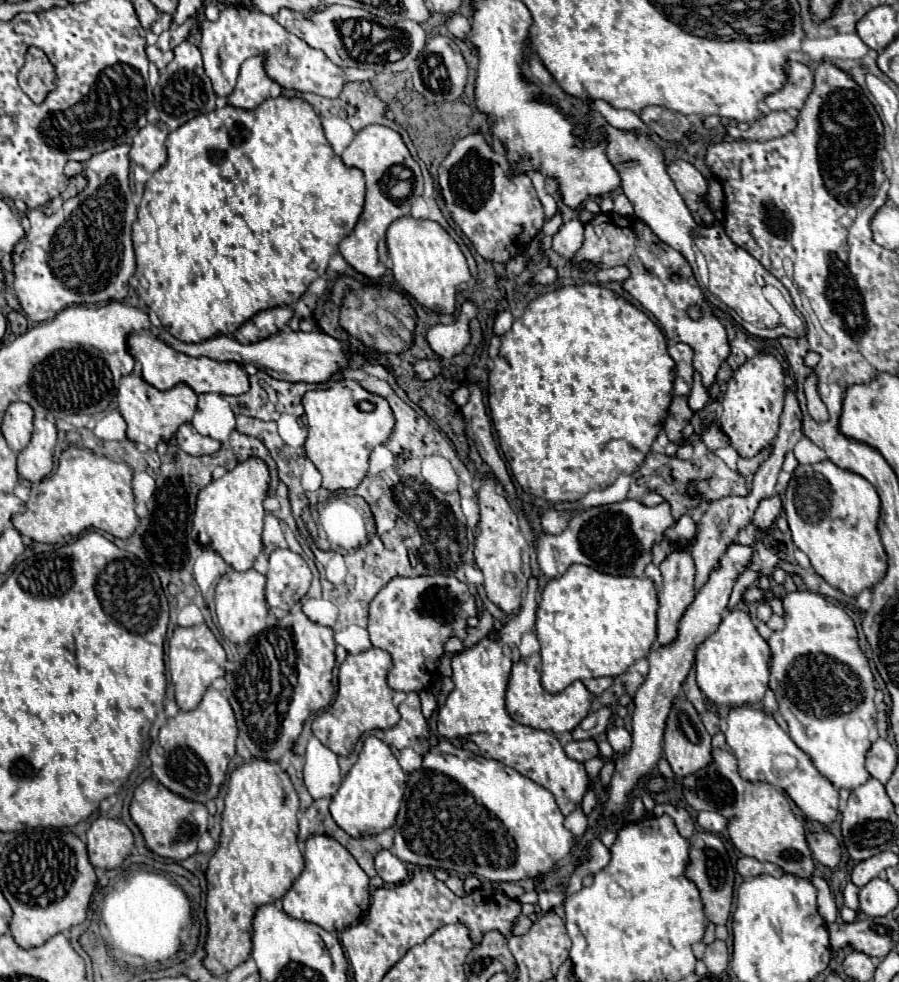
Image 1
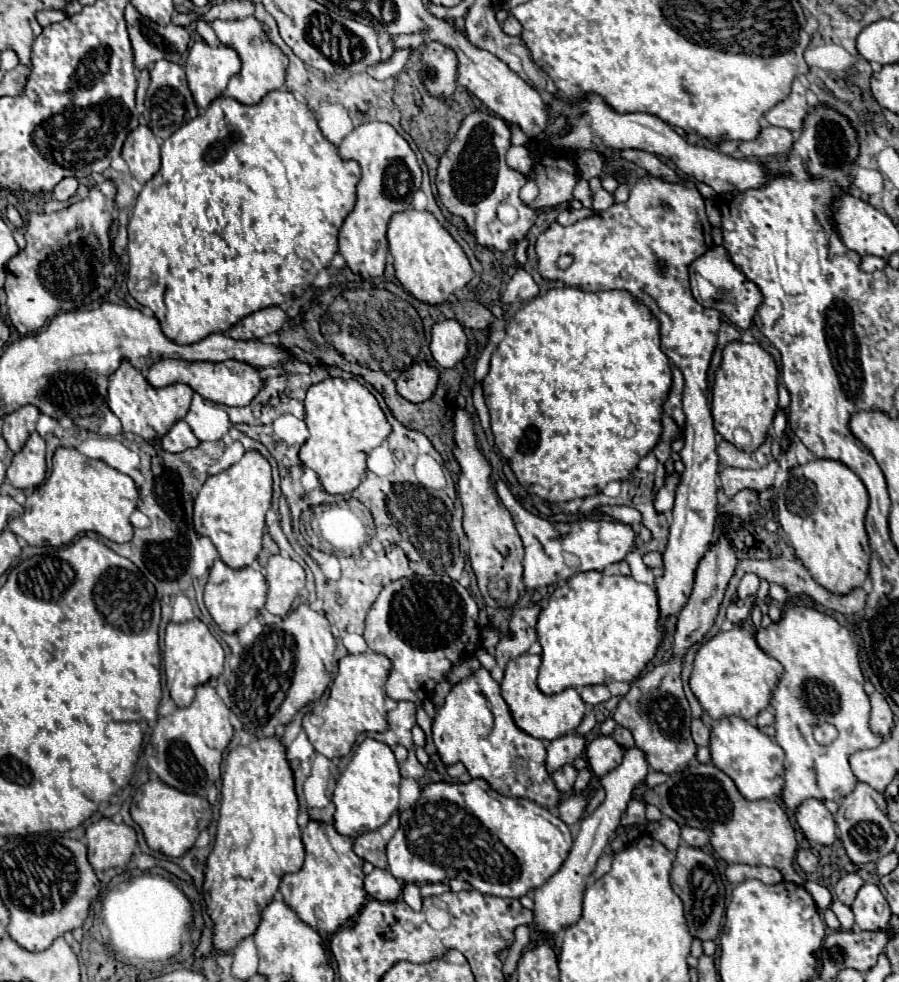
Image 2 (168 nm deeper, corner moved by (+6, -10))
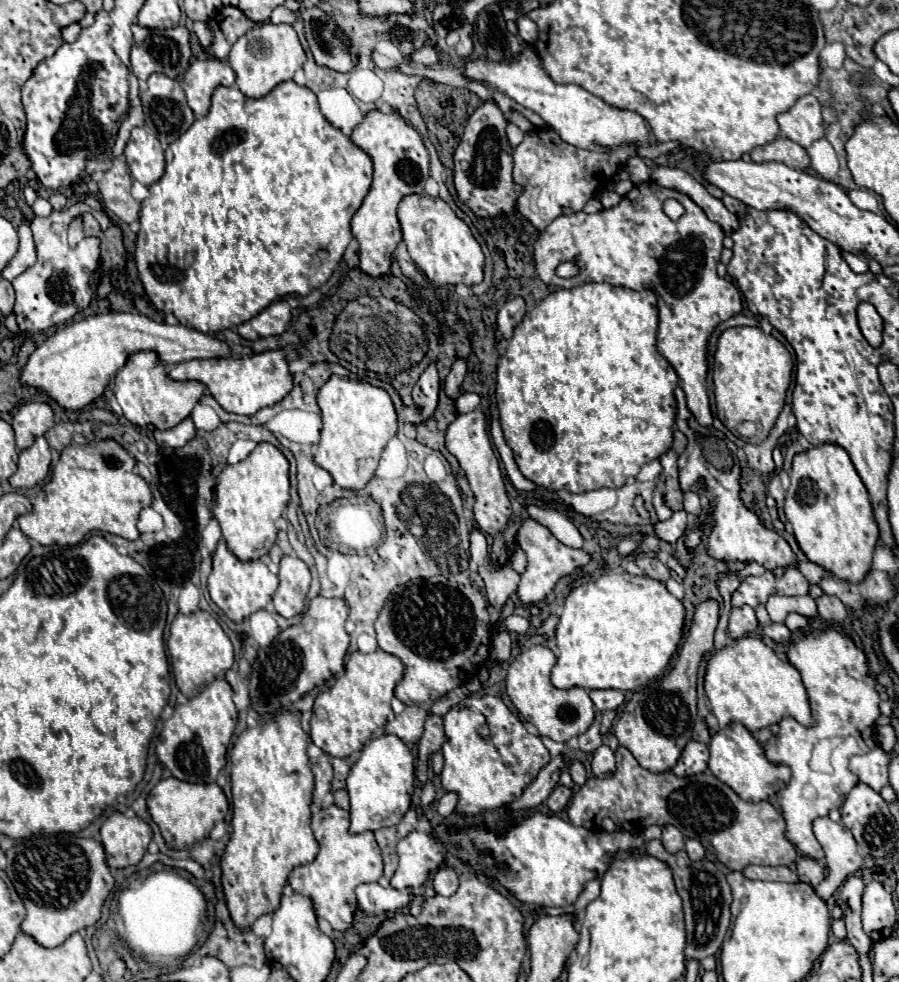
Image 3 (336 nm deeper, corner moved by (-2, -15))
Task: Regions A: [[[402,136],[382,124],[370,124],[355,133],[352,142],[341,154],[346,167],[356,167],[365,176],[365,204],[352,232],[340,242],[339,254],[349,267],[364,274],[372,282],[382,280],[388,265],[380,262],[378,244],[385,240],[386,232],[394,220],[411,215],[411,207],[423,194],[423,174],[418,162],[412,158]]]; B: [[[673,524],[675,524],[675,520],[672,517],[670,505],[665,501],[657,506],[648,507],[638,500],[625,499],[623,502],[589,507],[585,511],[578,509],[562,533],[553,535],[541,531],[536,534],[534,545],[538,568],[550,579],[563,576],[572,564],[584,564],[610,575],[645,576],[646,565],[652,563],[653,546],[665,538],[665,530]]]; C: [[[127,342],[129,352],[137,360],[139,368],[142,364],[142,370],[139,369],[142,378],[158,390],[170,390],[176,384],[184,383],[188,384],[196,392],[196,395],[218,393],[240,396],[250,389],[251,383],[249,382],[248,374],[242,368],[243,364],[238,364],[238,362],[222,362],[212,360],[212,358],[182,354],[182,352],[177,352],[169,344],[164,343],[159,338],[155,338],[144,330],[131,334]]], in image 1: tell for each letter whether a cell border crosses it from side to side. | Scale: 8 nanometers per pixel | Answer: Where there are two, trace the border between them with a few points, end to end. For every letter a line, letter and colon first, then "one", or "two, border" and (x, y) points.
A: one
B: one
C: one

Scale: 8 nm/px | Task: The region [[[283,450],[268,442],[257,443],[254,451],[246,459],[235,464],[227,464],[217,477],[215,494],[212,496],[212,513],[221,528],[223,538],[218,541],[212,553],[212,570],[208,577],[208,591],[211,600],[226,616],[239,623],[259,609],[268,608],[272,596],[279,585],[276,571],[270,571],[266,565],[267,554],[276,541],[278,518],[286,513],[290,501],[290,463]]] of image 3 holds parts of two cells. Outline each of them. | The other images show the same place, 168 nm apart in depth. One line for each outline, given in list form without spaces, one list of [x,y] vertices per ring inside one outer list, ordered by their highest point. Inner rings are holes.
[[[268,442],[257,443],[246,459],[227,464],[217,477],[212,513],[230,552],[242,560],[264,560],[276,541],[278,518],[290,501],[290,463],[283,450]]]
[[[221,538],[216,549],[212,553],[212,570],[208,577],[208,591],[211,600],[226,616],[239,623],[252,615],[259,609],[268,608],[272,602],[272,596],[279,585],[279,578],[276,571],[270,571],[266,561],[261,559],[242,560],[230,552],[226,540]]]

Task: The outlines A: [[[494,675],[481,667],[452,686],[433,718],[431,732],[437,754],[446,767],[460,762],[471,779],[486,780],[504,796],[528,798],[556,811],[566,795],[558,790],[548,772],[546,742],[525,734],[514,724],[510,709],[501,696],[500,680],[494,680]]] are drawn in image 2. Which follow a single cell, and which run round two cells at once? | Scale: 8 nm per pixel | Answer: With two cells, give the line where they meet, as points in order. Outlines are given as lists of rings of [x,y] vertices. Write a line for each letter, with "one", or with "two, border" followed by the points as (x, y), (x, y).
A: one

